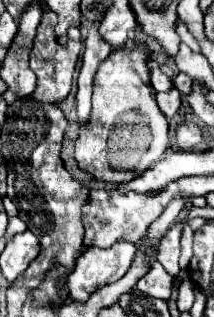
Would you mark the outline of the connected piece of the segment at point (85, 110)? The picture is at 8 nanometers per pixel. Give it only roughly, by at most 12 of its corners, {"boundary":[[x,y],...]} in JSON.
{"boundary":[[91,25],[77,79],[77,113],[83,125],[91,113],[91,89],[99,63],[111,45]]}

